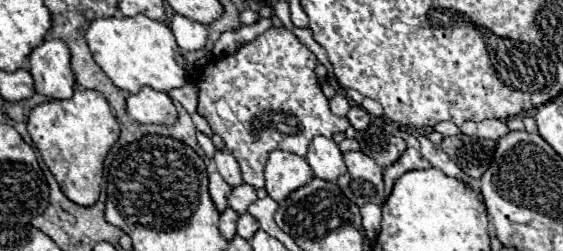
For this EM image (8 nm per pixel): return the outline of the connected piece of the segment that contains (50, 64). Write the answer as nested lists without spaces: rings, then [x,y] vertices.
[[[48,38],[28,56],[34,90],[50,100],[70,98],[74,92],[74,74],[70,68],[70,52],[62,40]]]

